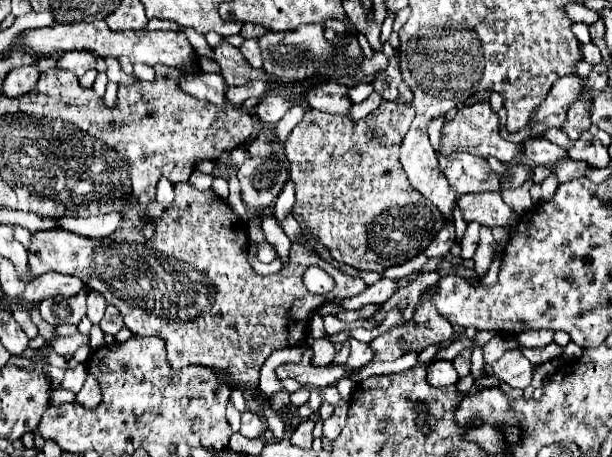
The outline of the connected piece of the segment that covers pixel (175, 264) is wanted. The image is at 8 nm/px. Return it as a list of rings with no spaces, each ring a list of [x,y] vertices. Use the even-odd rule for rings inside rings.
[[[177,182],[175,200],[169,208],[159,202],[139,206],[145,206],[145,212],[139,212],[131,222],[123,224],[119,230],[105,238],[87,238],[67,230],[33,232],[31,244],[27,248],[29,266],[23,272],[21,280],[29,282],[45,272],[59,272],[81,278],[91,290],[101,292],[107,304],[119,308],[125,326],[133,334],[163,338],[167,344],[167,358],[177,370],[189,364],[227,370],[239,382],[249,412],[259,414],[259,410],[263,410],[263,400],[253,400],[249,392],[249,388],[253,388],[259,380],[259,368],[263,366],[263,362],[271,356],[273,350],[301,346],[307,336],[309,318],[319,306],[327,302],[327,296],[311,294],[303,286],[303,272],[309,266],[323,266],[337,284],[337,290],[333,288],[329,298],[341,296],[345,284],[359,284],[355,294],[361,294],[367,288],[361,278],[333,268],[329,262],[321,260],[311,250],[305,250],[297,244],[291,246],[289,264],[283,266],[281,272],[273,276],[259,276],[247,262],[249,238],[245,226],[239,222],[239,216],[231,210],[231,206],[225,204],[225,200],[221,200],[211,188],[197,190],[191,182]],[[141,218],[153,218],[157,224],[157,234],[151,240],[143,240],[139,234]]]

